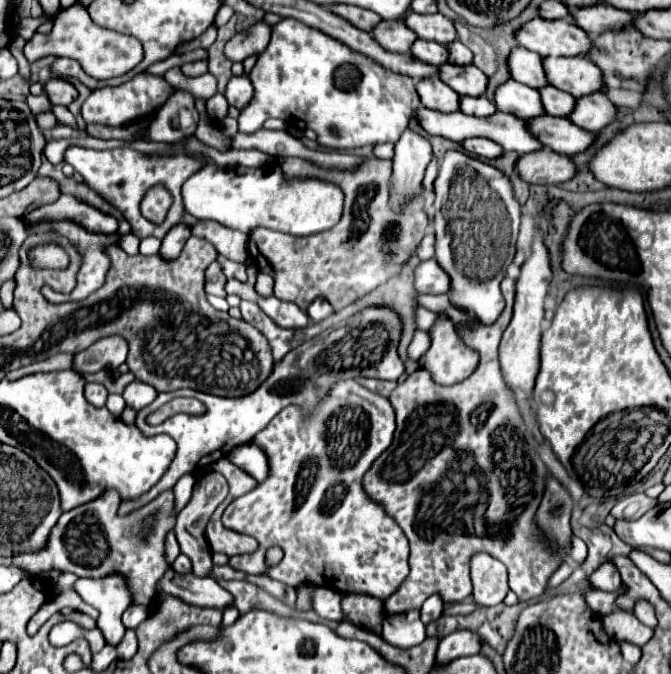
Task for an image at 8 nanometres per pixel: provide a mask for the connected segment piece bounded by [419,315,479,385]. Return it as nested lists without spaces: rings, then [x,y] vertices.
[[[447,315],[435,323],[429,335],[431,349],[419,359],[419,365],[433,375],[433,381],[455,385],[471,375],[471,369],[479,363],[479,355],[461,343],[455,325]]]

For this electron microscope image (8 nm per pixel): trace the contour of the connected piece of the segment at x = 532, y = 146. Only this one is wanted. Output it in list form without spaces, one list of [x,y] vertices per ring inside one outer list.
[[[425,107],[417,109],[417,117],[421,121],[421,127],[431,135],[443,135],[453,141],[465,141],[467,137],[487,137],[495,143],[499,143],[505,151],[515,151],[519,155],[533,153],[535,149],[543,149],[541,141],[527,129],[527,121],[519,117],[511,117],[511,113],[495,113],[491,117],[469,117],[465,113],[437,113]]]

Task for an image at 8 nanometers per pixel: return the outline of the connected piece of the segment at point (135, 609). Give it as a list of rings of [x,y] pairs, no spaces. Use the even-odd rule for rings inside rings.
[[[129,605],[123,613],[123,625],[127,629],[135,629],[145,617],[147,617],[147,607],[145,605]]]

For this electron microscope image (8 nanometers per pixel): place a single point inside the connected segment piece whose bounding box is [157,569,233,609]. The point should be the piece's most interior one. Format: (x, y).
(206, 592)

